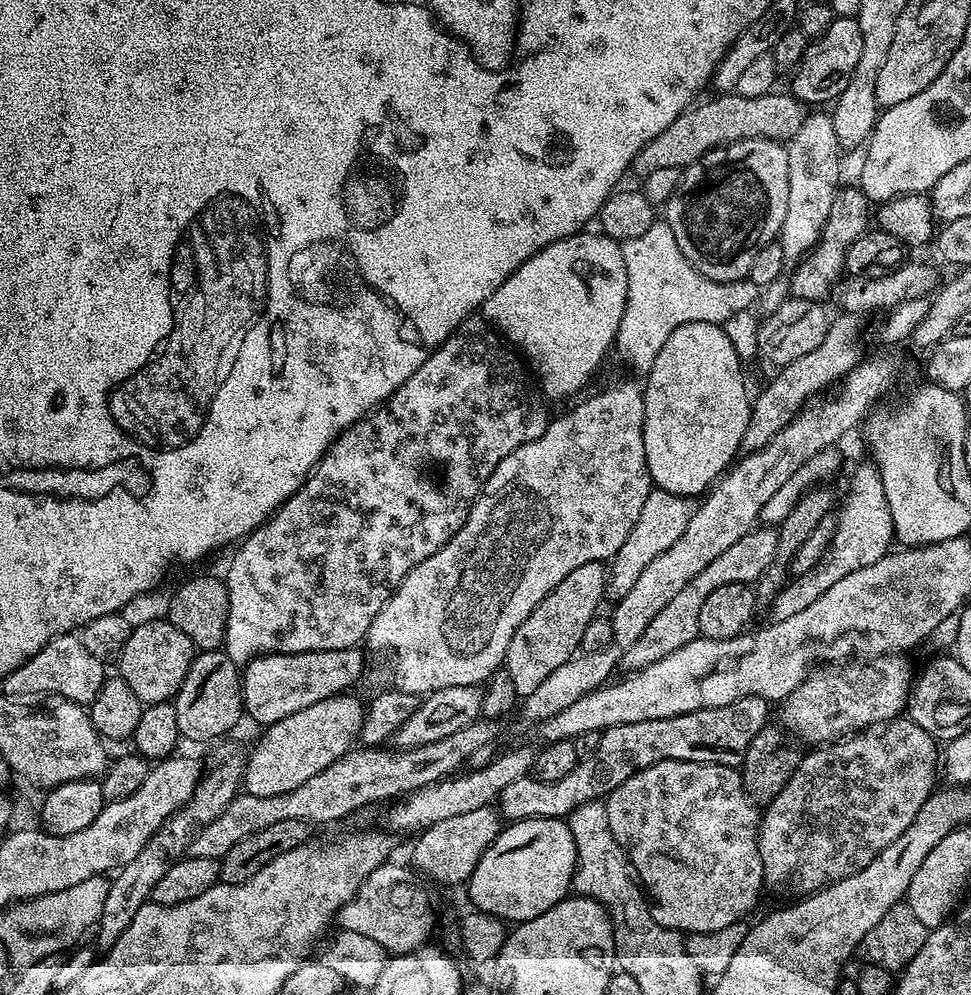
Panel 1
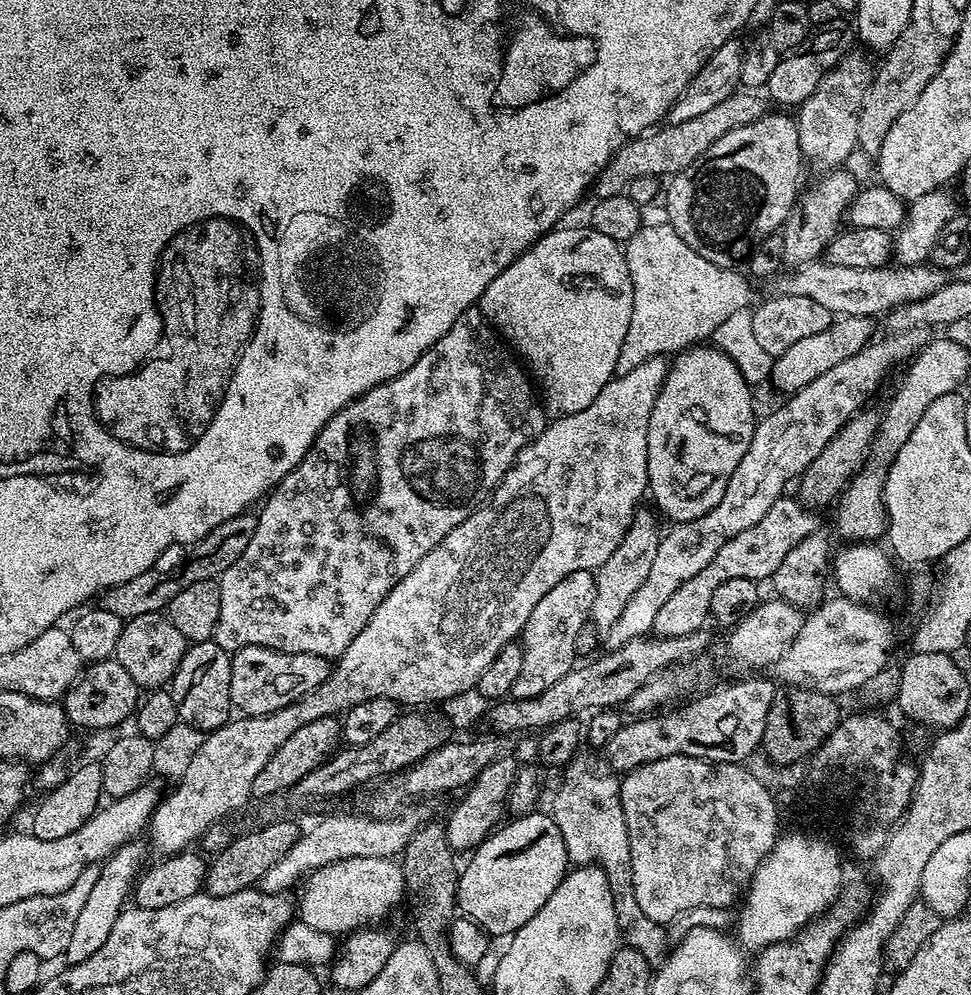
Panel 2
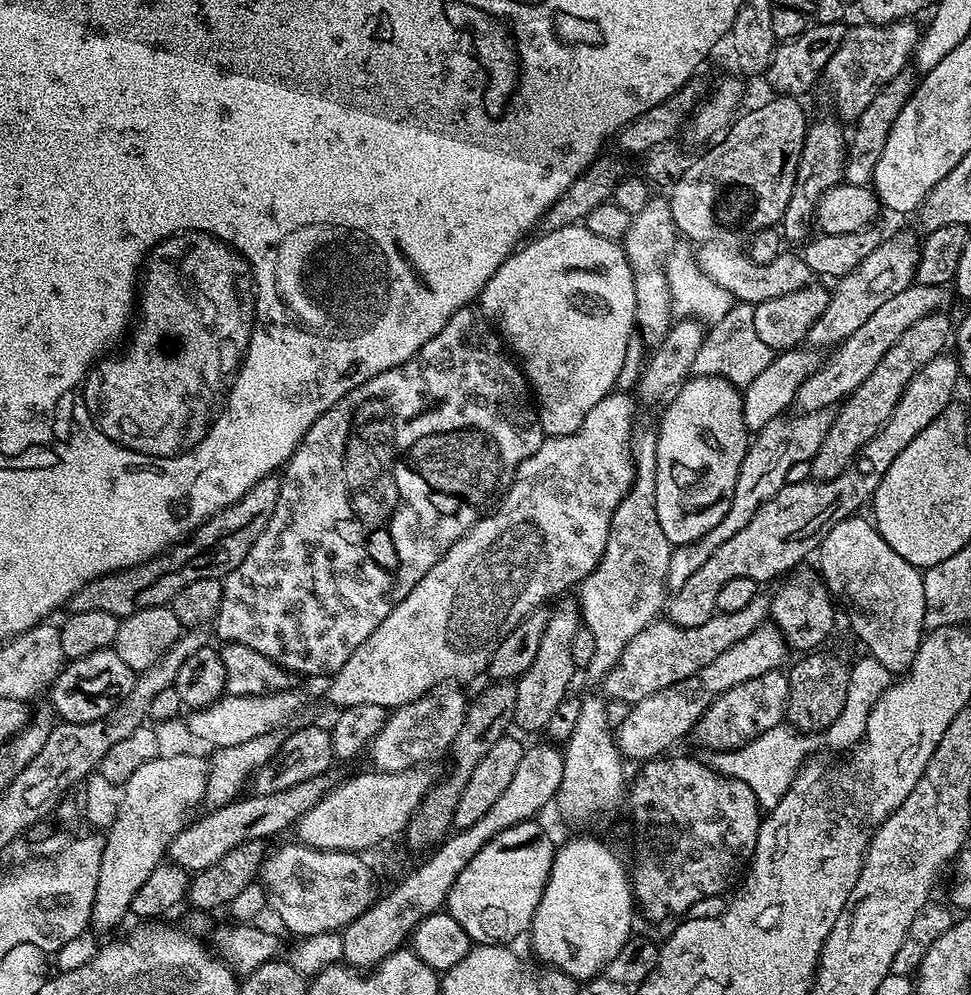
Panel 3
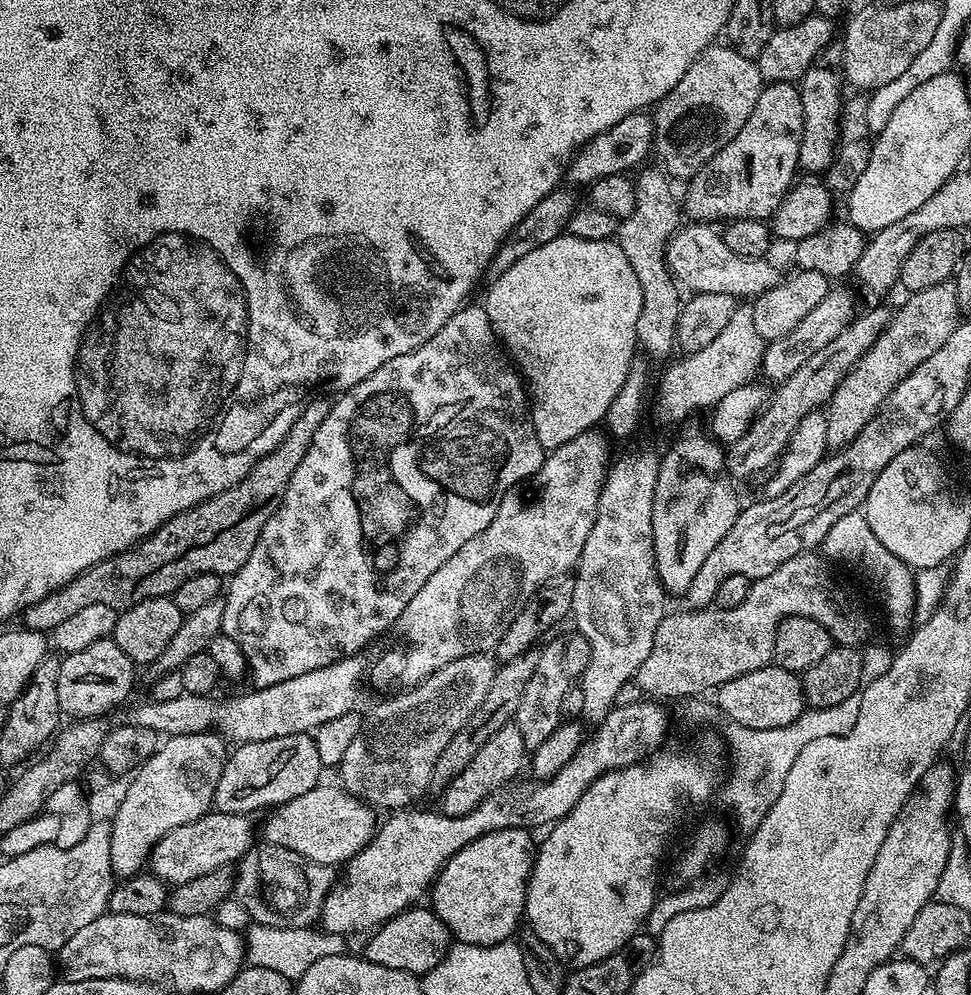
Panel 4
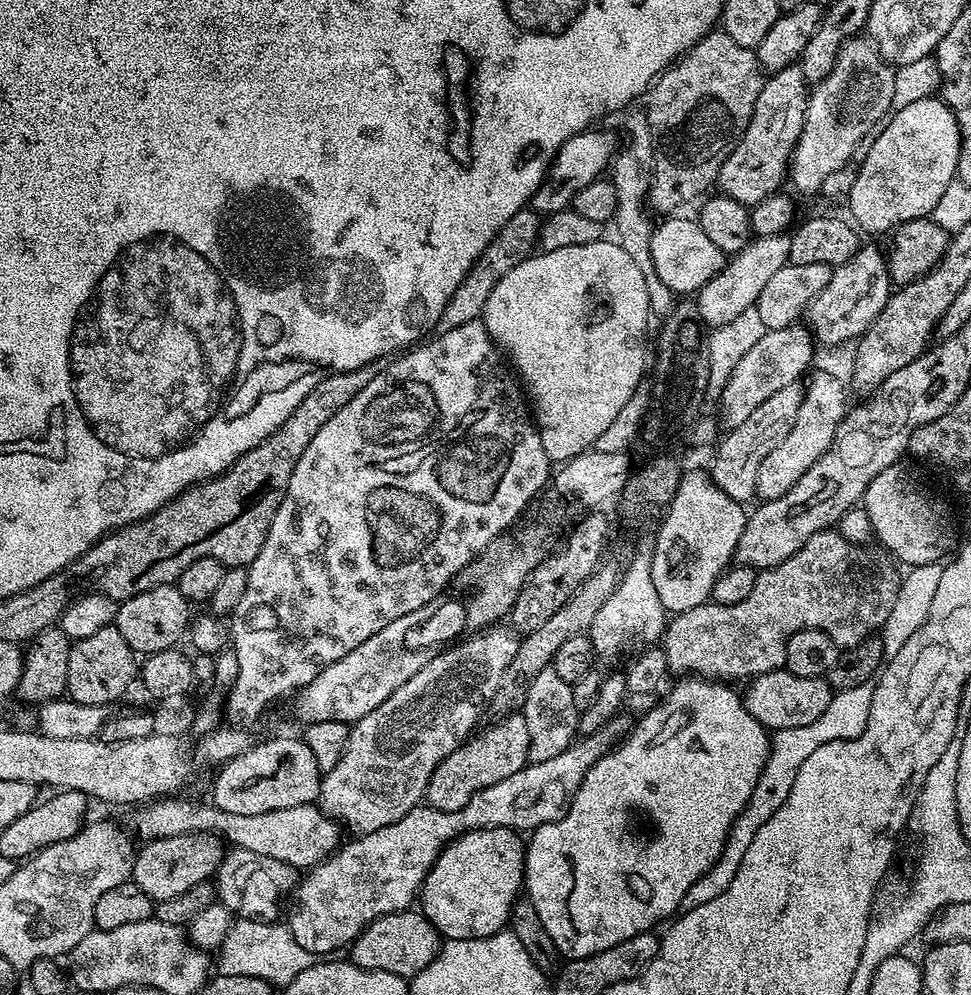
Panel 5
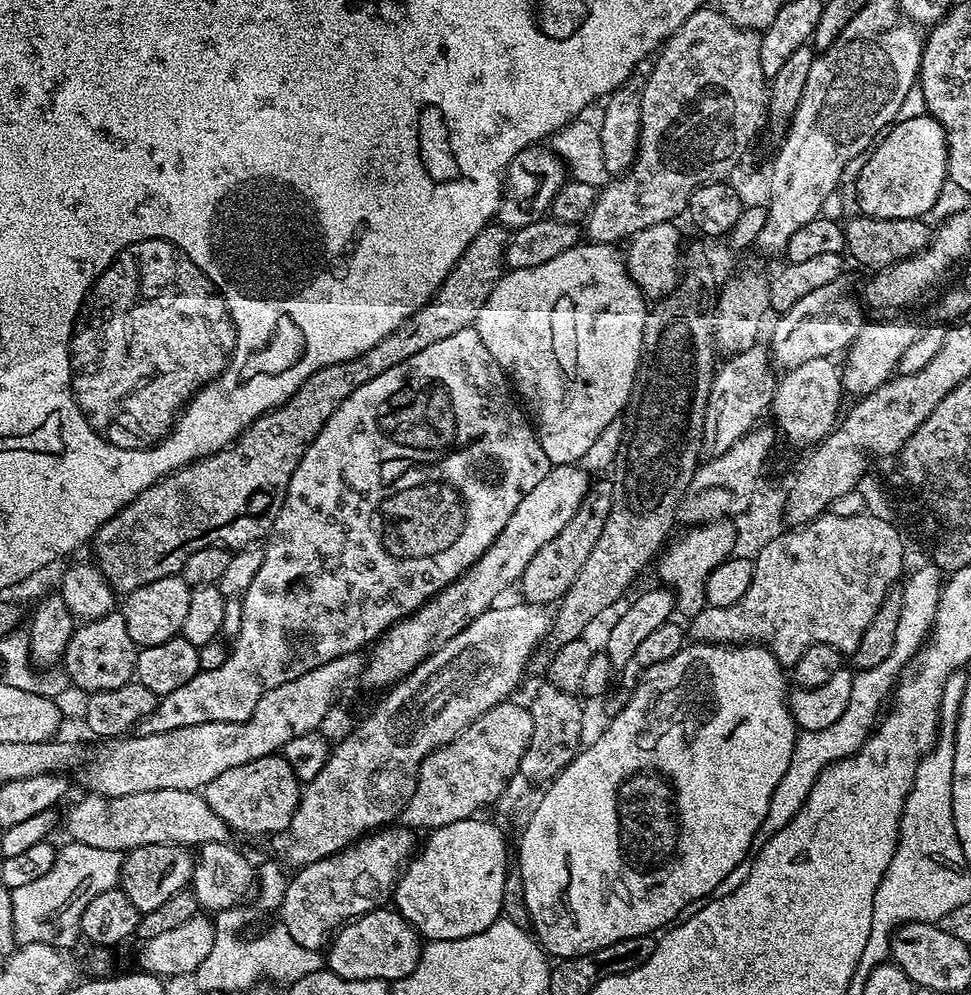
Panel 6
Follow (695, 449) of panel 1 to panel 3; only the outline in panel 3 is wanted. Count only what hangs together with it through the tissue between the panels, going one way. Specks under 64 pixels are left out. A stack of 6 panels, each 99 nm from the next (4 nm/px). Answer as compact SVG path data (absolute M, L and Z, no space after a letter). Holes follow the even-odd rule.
M693 375L675 392L656 430L656 509L662 534L679 546L701 540L726 518L742 458L748 452L750 431L743 420L741 389L726 377Z

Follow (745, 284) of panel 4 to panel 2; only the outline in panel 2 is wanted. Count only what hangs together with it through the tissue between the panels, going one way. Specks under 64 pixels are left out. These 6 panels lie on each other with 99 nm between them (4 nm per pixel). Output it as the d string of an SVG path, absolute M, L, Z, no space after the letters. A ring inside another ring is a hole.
M821 258L811 260L809 264L804 264L800 268L785 271L776 282L775 291L779 295L814 298L814 302L826 306L826 310L830 310L837 317L878 318L891 312L893 308L900 308L904 304L926 298L934 294L934 290L942 290L942 286L950 282L950 276L945 269L937 268L928 262L858 270L854 266L829 264L827 260Z

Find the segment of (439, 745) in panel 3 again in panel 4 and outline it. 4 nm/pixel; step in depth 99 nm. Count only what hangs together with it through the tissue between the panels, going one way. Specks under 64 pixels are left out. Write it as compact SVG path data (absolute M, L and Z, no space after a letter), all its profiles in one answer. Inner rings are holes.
M479 652L463 656L430 674L420 683L405 687L397 696L384 700L363 721L358 738L338 766L339 783L352 796L365 800L373 809L404 810L432 787L432 775L450 738L466 726L466 718L482 706L498 667L491 655Z

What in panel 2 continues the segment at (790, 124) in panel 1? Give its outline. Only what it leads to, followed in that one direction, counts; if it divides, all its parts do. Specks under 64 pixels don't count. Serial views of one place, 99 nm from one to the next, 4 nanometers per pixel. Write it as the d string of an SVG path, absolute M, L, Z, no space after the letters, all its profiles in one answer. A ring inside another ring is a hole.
M737 90L730 98L724 99L720 105L713 106L711 110L706 110L694 118L689 118L687 122L665 123L645 135L627 140L598 174L594 185L595 199L625 195L630 182L634 182L634 178L647 176L671 178L685 172L697 160L704 157L706 150L710 150L710 146L714 146L714 142L718 142L722 134L730 130L738 130L738 126L746 126L762 118L766 114L764 104L766 105L766 100L763 95L752 90Z

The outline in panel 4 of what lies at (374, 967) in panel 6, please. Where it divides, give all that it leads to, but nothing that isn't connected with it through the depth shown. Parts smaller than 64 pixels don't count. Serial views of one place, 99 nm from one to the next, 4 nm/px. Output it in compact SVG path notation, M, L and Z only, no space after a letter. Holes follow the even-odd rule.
M420 907L407 908L375 929L367 937L369 940L364 952L362 951L363 959L374 962L378 966L390 966L390 970L406 970L413 974L434 970L434 966L442 962L442 958L448 953L454 941L442 918L438 918L431 907Z

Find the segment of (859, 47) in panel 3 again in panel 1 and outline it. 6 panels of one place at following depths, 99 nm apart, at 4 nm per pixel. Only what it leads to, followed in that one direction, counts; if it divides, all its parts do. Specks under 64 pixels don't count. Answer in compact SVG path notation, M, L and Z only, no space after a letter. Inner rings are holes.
M820 110L813 111L813 114L805 115L804 122L798 134L794 134L791 140L787 141L788 161L790 162L790 202L786 202L786 222L780 231L778 242L782 246L782 254L790 262L799 262L808 255L811 248L816 245L820 237L822 226L826 226L826 218L830 215L830 206L834 202L840 181L840 155L842 149L838 142L838 134L834 134L834 122L831 115L823 114Z

